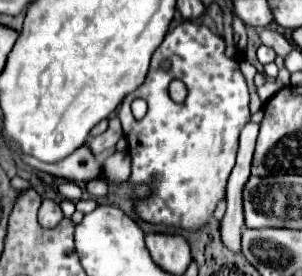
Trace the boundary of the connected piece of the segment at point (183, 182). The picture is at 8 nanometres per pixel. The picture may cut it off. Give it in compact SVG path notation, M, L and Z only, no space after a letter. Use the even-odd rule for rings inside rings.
M184 21L176 29L168 31L162 45L154 51L146 81L134 93L126 95L122 101L122 109L118 111L118 117L122 121L122 129L128 139L130 155L132 155L130 183L132 185L148 183L152 177L156 177L152 185L152 195L144 201L134 201L136 211L144 221L170 223L188 231L196 231L208 221L208 217L212 217L218 201L226 195L226 181L234 167L234 159L238 151L238 135L242 127L250 121L250 109L248 109L246 79L238 67L238 61L226 57L224 47L226 47L224 39L212 33L208 27L196 25L192 21ZM162 59L172 61L170 71L164 71L160 67ZM172 79L184 79L184 85L188 89L184 103L174 103L168 95L168 85ZM136 97L146 99L148 103L148 113L140 121L136 121L130 113L130 103Z

